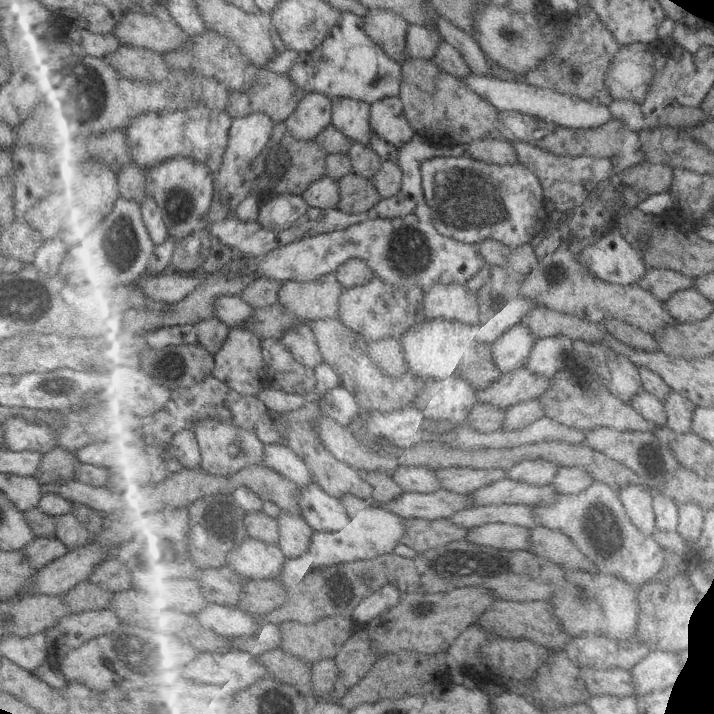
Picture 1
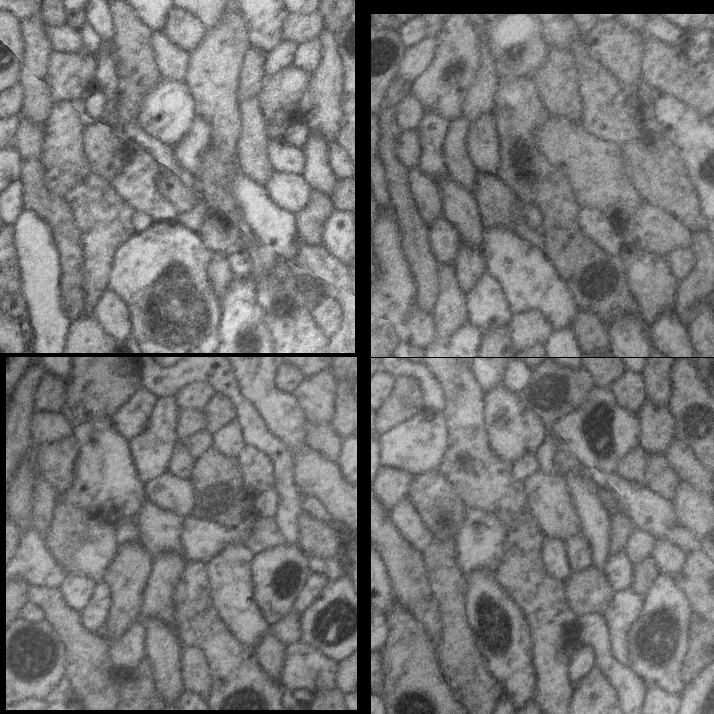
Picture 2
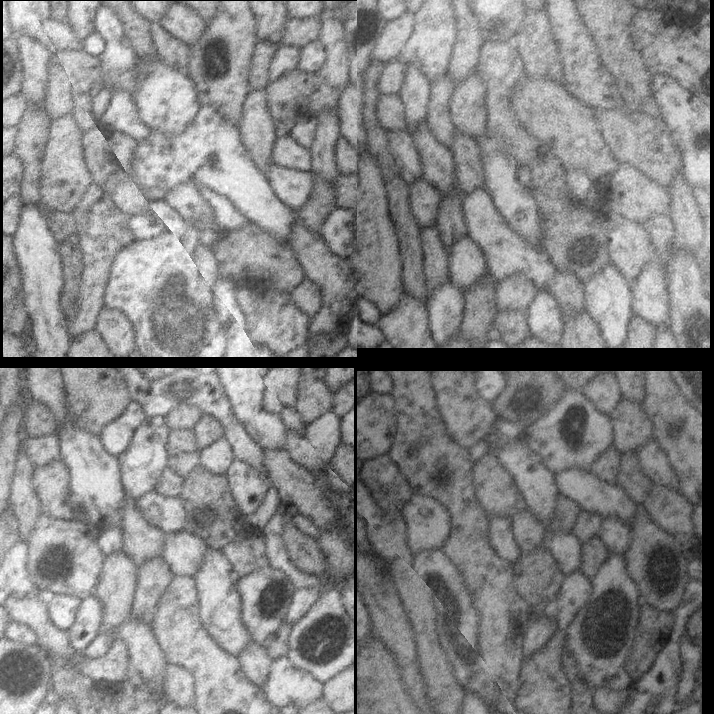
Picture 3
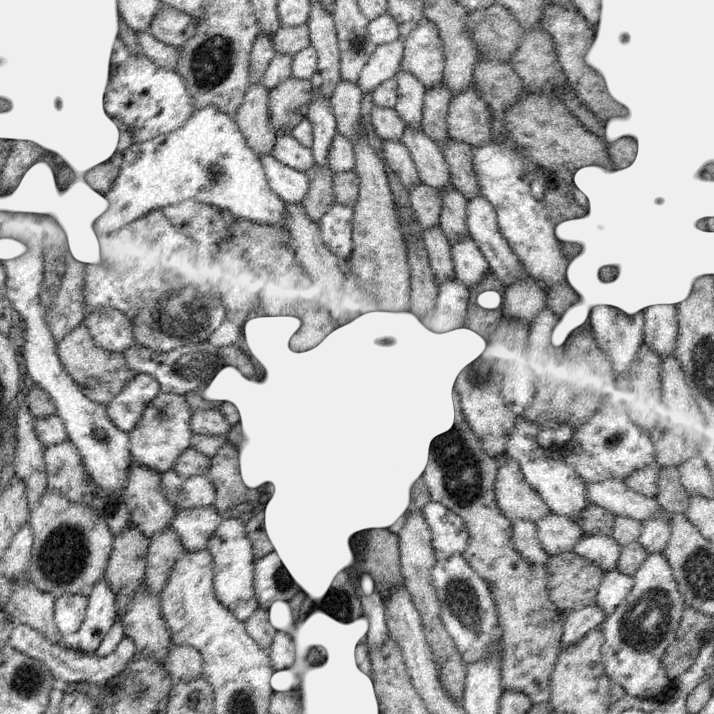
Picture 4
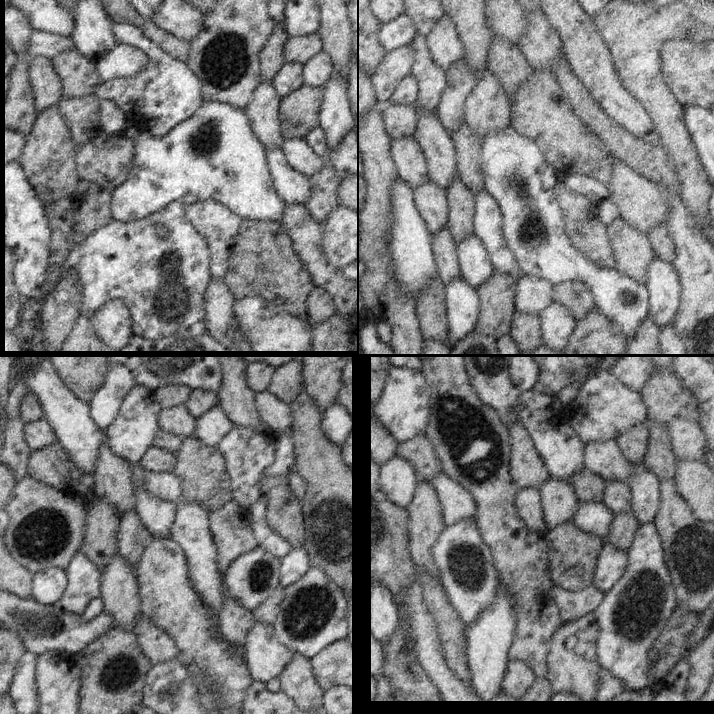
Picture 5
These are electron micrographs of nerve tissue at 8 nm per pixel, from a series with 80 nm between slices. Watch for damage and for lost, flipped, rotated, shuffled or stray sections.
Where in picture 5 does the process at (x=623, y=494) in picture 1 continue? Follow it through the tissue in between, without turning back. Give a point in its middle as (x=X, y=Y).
(x=397, y=64)

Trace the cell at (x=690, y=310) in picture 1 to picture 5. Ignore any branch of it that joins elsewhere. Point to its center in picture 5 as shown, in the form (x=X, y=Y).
(x=180, y=20)

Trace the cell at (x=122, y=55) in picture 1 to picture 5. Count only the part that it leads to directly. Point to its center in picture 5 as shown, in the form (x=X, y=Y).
(x=156, y=645)

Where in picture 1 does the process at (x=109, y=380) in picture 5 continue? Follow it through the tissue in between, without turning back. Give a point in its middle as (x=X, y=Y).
(x=386, y=121)

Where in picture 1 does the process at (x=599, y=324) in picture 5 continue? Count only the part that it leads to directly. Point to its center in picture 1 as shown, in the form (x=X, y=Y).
(x=221, y=586)

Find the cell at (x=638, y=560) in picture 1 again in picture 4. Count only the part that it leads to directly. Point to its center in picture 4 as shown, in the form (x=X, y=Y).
(x=422, y=54)

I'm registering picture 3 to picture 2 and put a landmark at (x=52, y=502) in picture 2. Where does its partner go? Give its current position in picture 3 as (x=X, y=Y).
(x=39, y=521)

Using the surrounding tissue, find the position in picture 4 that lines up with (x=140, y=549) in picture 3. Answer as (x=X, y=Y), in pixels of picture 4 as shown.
(x=156, y=532)

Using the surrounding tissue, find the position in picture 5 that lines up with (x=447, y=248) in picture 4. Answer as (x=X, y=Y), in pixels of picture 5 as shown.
(x=456, y=260)

